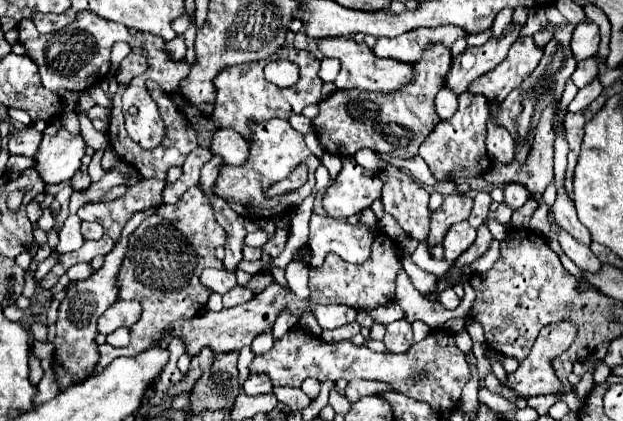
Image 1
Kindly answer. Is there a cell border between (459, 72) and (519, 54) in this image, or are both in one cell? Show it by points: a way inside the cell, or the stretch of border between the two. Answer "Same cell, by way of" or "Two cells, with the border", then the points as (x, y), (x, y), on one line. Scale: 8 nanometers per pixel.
Two cells, with the border (468, 90), (472, 81), (494, 69), (498, 63), (501, 63), (507, 57), (512, 43), (519, 38)

